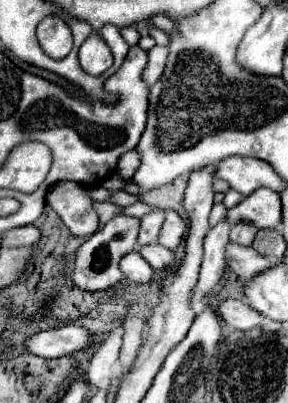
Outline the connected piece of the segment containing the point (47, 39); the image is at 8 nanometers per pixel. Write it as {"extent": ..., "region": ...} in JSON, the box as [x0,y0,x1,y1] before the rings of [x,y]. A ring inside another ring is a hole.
{"extent":[37,17,73,59],"region":[[[59,17],[43,19],[37,27],[37,39],[41,49],[53,59],[63,59],[73,47],[71,31]]]}

